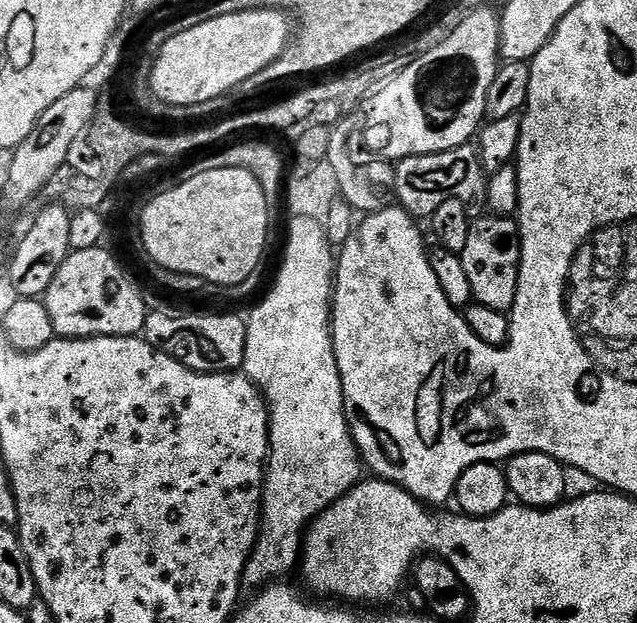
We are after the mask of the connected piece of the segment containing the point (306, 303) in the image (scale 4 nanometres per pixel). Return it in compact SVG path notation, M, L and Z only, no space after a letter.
M300 215L290 219L290 236L286 239L286 256L282 259L282 268L278 271L278 280L274 288L266 295L266 300L255 309L246 319L246 352L241 370L254 382L263 399L268 404L270 412L270 454L266 465L266 481L262 489L262 521L258 528L258 539L246 563L242 574L243 588L261 589L275 581L286 577L290 570L297 568L300 563L300 552L303 550L304 532L316 518L329 509L338 499L344 498L363 478L364 464L350 435L350 427L346 423L346 410L344 409L344 393L340 381L340 369L336 365L336 353L334 352L334 336L332 334L332 292L334 289L334 277L336 274L336 255L332 250L329 239L326 236L326 228L317 218L308 215Z

